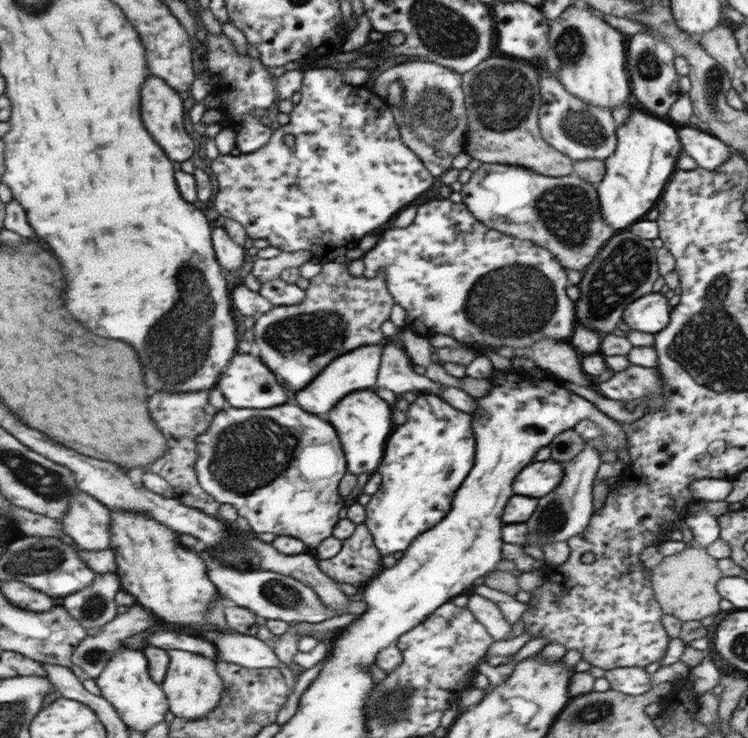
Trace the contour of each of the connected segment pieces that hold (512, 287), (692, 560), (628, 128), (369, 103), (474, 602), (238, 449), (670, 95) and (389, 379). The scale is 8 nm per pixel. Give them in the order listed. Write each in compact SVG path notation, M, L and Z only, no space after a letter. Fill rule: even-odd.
M441 198L422 204L415 212L417 212L415 220L409 226L385 230L381 234L381 238L376 240L377 244L375 244L375 247L371 248L371 251L365 252L361 257L364 266L362 277L373 278L379 273L384 275L386 288L391 295L394 295L395 304L399 304L405 311L406 327L426 339L429 339L429 336L433 333L445 334L445 336L451 336L459 343L479 344L479 346L511 346L511 348L527 348L533 342L537 342L537 340L525 340L525 344L519 344L519 342L517 344L505 344L505 338L509 338L511 334L513 336L521 336L521 334L527 334L527 332L537 332L539 336L551 338L551 340L565 340L565 338L571 336L571 332L573 332L571 324L575 324L575 314L573 312L577 312L577 310L573 310L573 308L576 308L576 302L571 302L567 298L565 270L561 268L561 263L545 247L535 244L532 240L518 239L513 237L513 235L507 235L498 230L489 230L490 227L483 226L462 202L453 203L449 199Z
M699 546L685 547L681 552L665 556L651 567L651 582L654 599L663 612L681 622L711 618L723 610L723 598L717 591L721 574L715 566L715 558Z
M638 109L631 110L627 121L619 124L617 134L618 146L604 160L604 174L595 184L603 221L613 229L629 228L629 224L636 223L639 216L645 216L645 212L659 198L661 190L665 189L665 182L669 182L679 148L682 147L679 140L669 140L675 134L675 128L651 116L639 114ZM639 134L657 134L659 140L645 140Z
M313 68L302 72L302 86L299 88L299 92L299 103L295 104L291 113L288 114L289 120L287 124L279 125L262 148L254 150L253 153L249 154L217 155L215 159L211 160L209 168L211 168L211 172L215 175L218 188L217 192L215 192L215 198L213 198L213 204L215 210L223 218L238 222L244 228L248 238L265 238L269 246L275 247L281 252L309 251L312 260L318 261L319 264L325 264L333 262L335 256L341 256L341 254L344 255L348 250L353 250L353 248L357 247L357 242L363 236L369 236L373 230L377 230L385 222L389 222L397 214L397 210L401 210L415 196L419 196L421 192L425 192L431 186L433 178L421 166L421 162L419 162L417 156L401 142L401 137L397 134L397 128L393 124L393 116L391 116L387 104L377 96L377 93L373 94L373 92L361 88L359 84L351 84L351 82L343 81L341 73L337 69L329 68ZM283 136L293 136L294 144L291 144L291 148L283 142Z
M474 593L467 598L464 606L486 627L487 633L491 635L493 641L507 640L509 638L511 624L503 618L497 605L491 600L482 598Z
M287 404L287 406L277 406L271 410L255 410L255 409L238 409L224 406L217 411L211 419L215 418L215 426L211 426L211 430L205 430L203 438L199 438L199 450L203 450L203 458L199 458L199 481L203 482L203 491L215 498L223 504L231 504L237 511L237 515L245 518L249 528L253 532L271 532L275 536L293 536L299 538L301 542L305 542L309 548L315 548L323 538L331 537L333 526L340 520L337 512L343 508L341 495L337 496L337 482L345 474L345 458L337 440L337 434L333 426L329 426L327 422L319 420L313 414L307 414L302 407L297 404Z
M645 31L629 36L626 47L626 68L630 74L631 93L641 104L640 107L657 117L666 117L681 94L680 75L674 66L674 59L677 57L674 48Z
M397 341L381 347L380 363L373 388L387 388L397 397L411 390L437 390L441 384L416 374L402 344Z

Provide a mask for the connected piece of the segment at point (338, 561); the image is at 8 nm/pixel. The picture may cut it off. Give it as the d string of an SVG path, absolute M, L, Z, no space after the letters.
M359 524L351 536L342 541L335 558L318 559L317 568L338 584L361 586L381 570L381 556L377 550L373 536Z

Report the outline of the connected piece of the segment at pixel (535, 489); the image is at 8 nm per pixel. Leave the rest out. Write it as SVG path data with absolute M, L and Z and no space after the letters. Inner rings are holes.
M550 459L531 462L519 472L519 478L515 478L515 494L539 498L552 492L560 484L561 478L561 464Z

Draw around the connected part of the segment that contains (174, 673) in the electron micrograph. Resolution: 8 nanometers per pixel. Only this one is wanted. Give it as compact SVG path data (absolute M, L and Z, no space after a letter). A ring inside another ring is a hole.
M179 649L166 651L170 662L161 686L163 694L169 699L171 714L175 717L185 718L185 720L197 720L197 718L203 718L205 714L210 714L215 706L218 706L223 691L223 682L217 671L218 661L215 660L215 656L207 658Z

